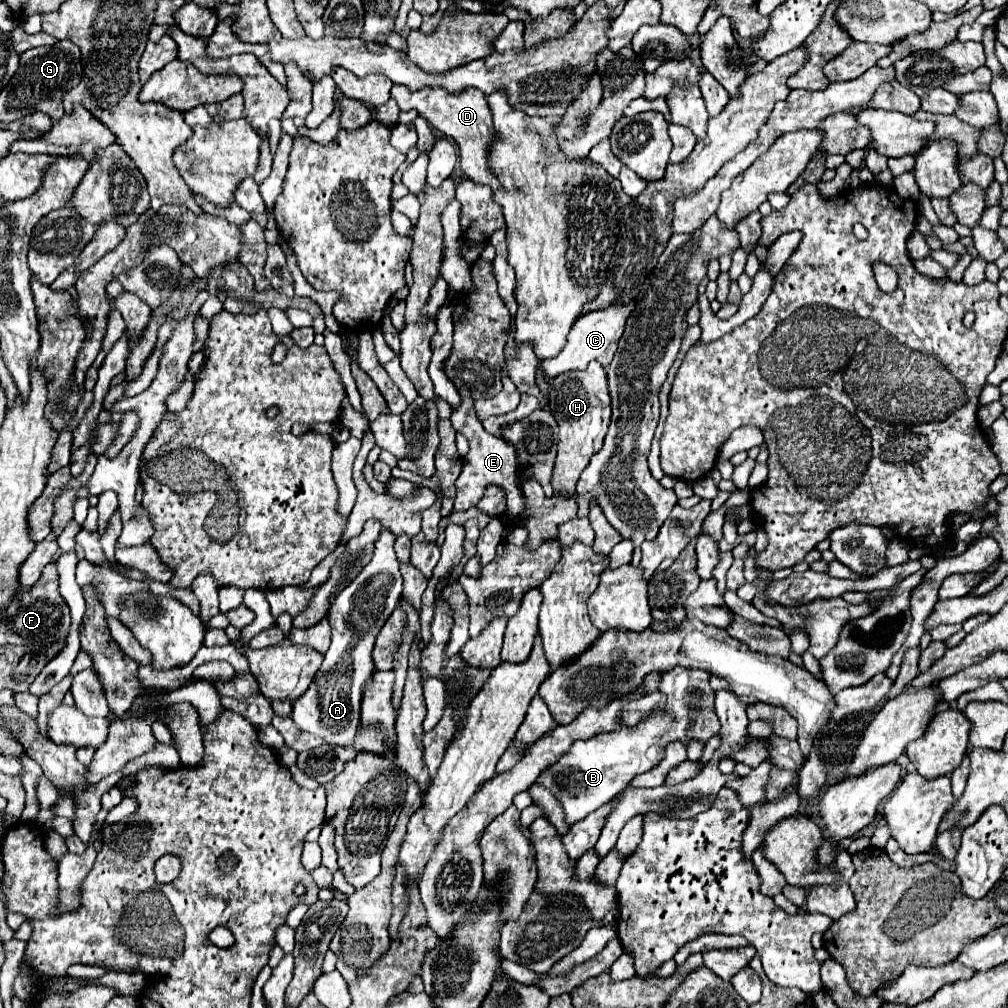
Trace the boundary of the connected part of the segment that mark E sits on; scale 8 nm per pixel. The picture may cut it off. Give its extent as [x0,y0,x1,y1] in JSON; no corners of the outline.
[450,397,524,515]

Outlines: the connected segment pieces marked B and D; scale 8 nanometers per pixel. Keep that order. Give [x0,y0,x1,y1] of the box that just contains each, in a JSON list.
[[538,667,718,825],[392,85,500,191]]

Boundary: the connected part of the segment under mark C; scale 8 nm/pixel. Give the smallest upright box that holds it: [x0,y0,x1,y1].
[540,303,632,379]

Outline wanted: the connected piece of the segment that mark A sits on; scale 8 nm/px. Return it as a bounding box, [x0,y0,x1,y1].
[292,529,402,745]

